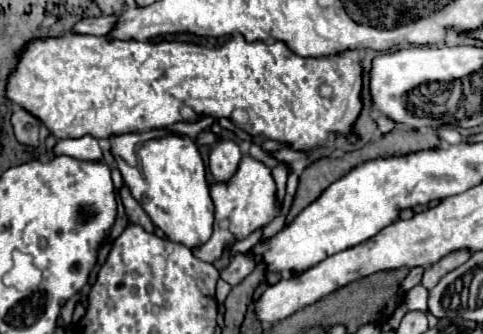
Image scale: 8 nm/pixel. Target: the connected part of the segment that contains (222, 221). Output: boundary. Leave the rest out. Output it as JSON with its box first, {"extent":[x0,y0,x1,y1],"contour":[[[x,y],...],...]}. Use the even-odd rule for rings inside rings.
{"extent":[193,156,281,264],"contour":[[[243,156],[237,174],[229,182],[215,182],[211,186],[211,198],[215,202],[215,230],[213,230],[213,236],[209,238],[207,244],[193,250],[193,254],[197,258],[201,258],[205,262],[211,262],[211,264],[221,258],[221,252],[227,244],[235,244],[237,240],[247,238],[251,232],[255,232],[259,228],[265,228],[273,218],[277,218],[281,214],[281,204],[277,200],[271,170],[263,162],[259,162],[251,156]]]}

